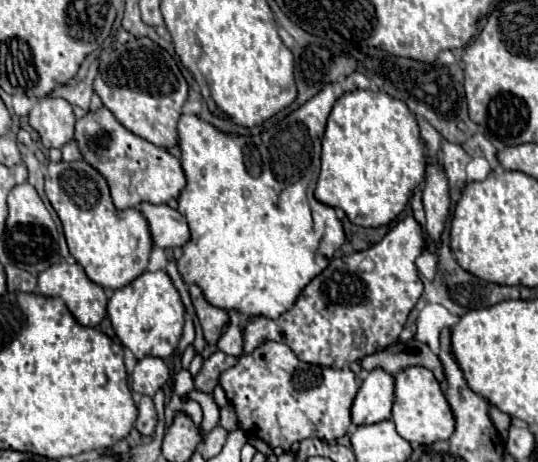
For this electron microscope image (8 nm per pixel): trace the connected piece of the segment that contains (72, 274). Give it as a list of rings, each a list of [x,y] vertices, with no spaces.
[[[58,262],[50,268],[46,268],[44,272],[38,274],[38,292],[44,296],[52,296],[52,298],[62,298],[70,310],[70,314],[78,320],[78,324],[82,326],[98,326],[100,320],[106,314],[106,292],[104,288],[100,288],[98,284],[94,284],[92,280],[88,280],[86,272],[82,270],[80,264],[66,264],[66,262]]]

